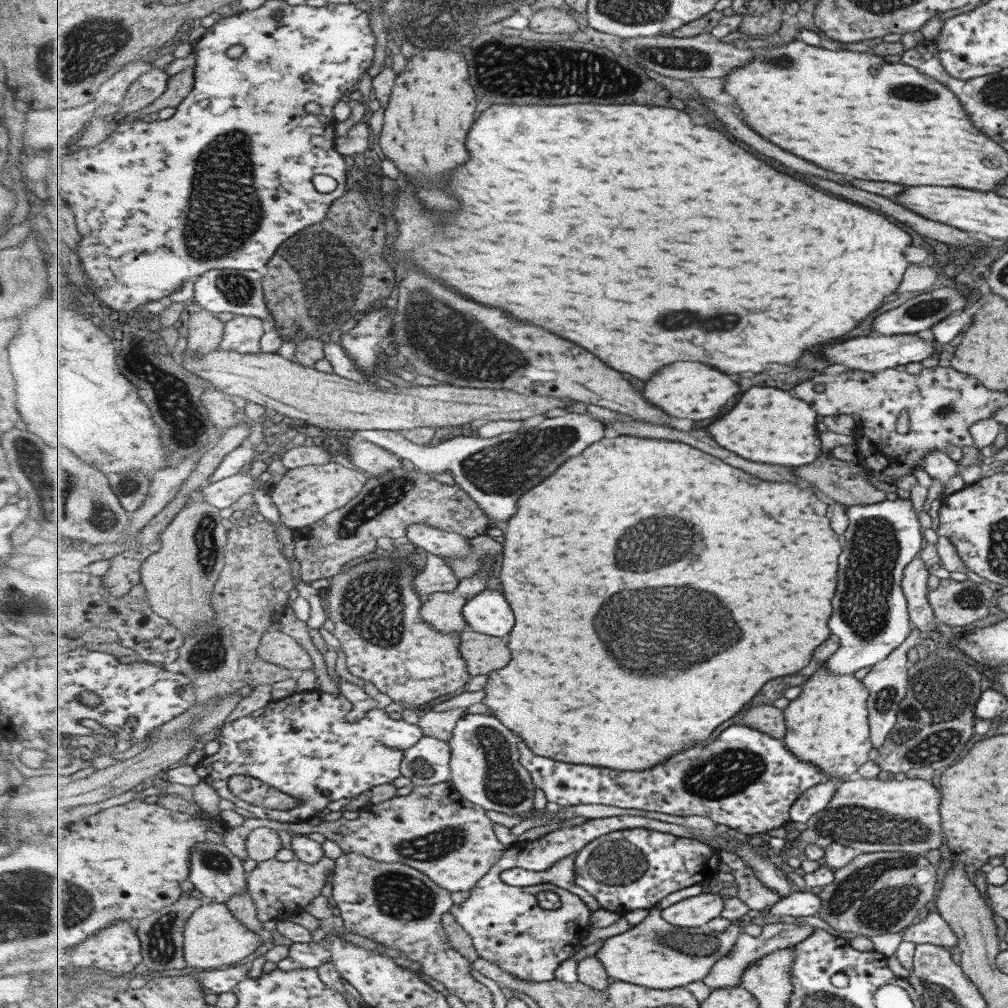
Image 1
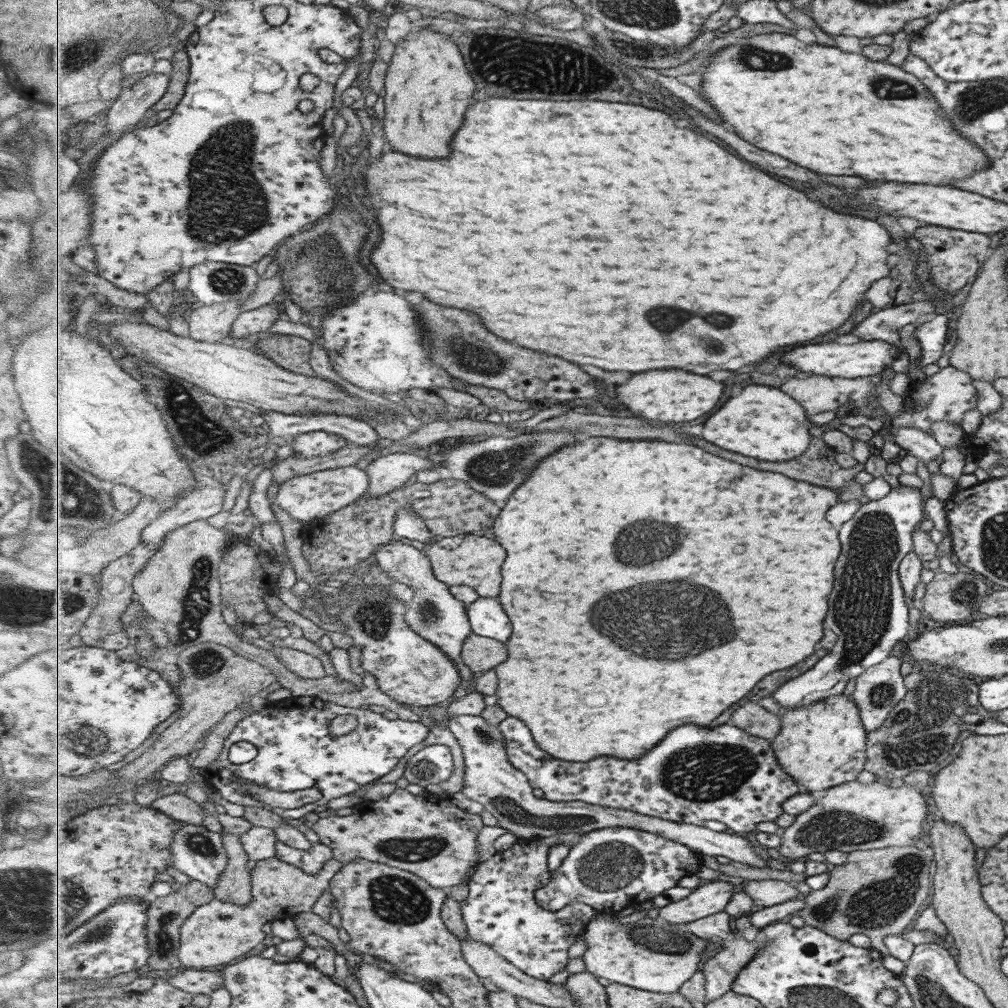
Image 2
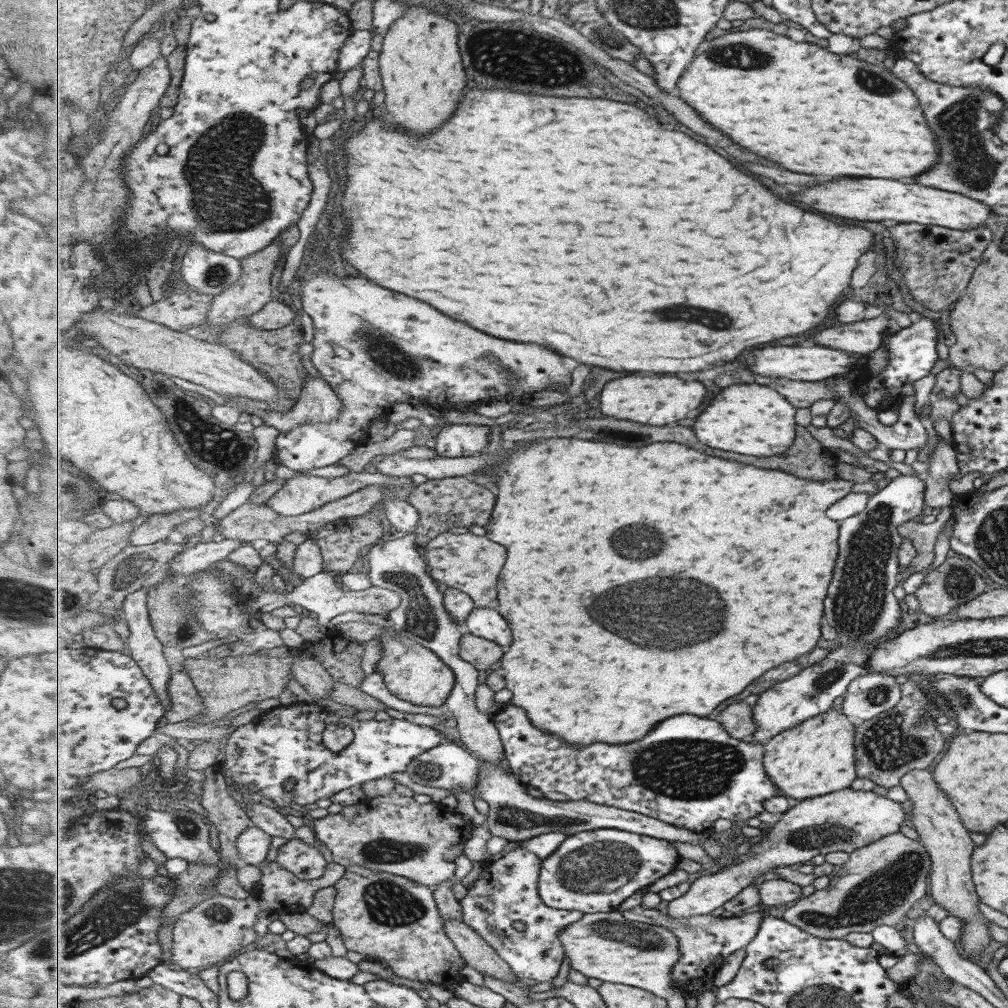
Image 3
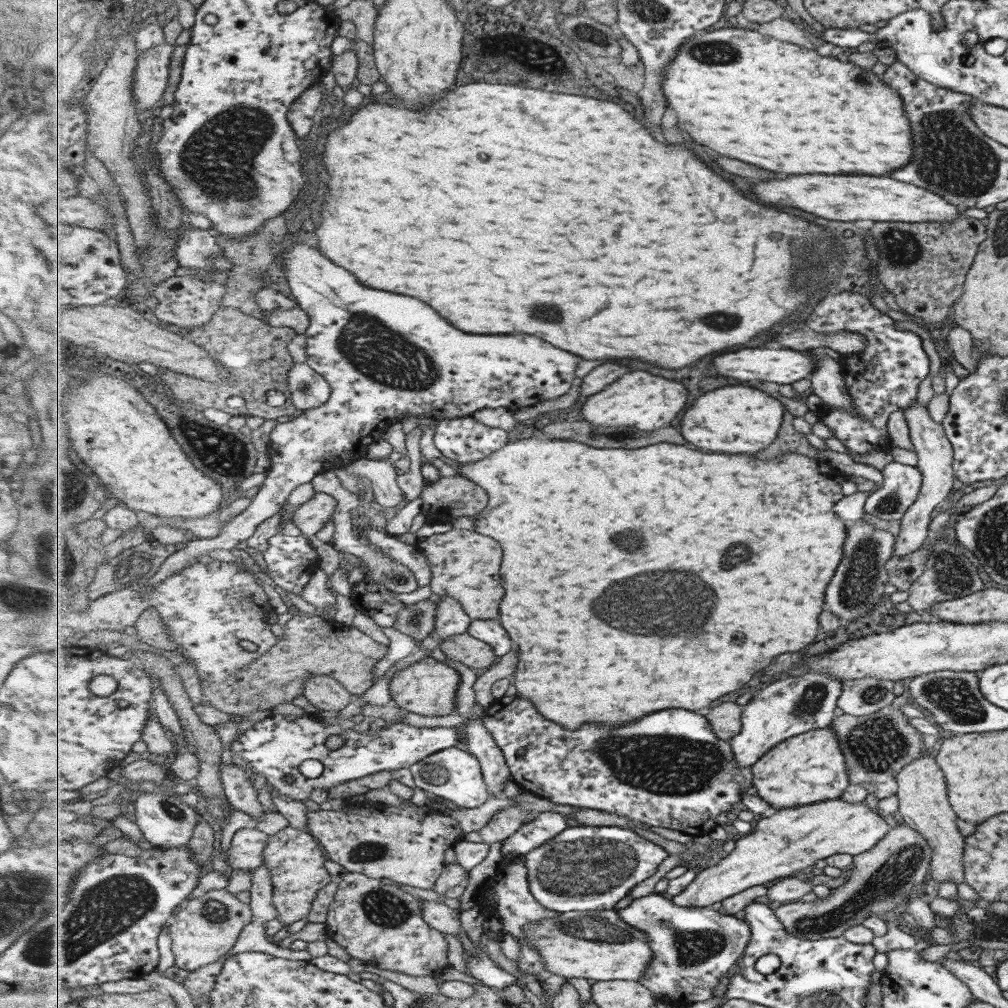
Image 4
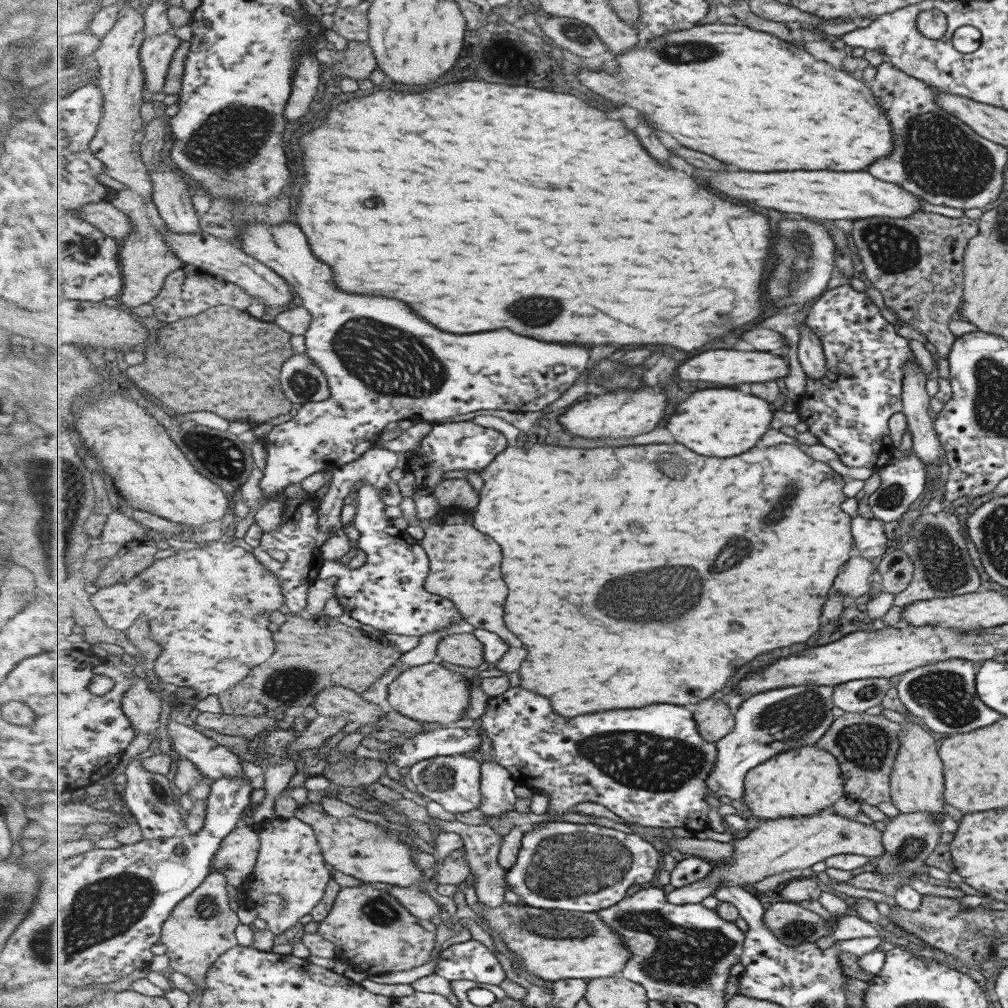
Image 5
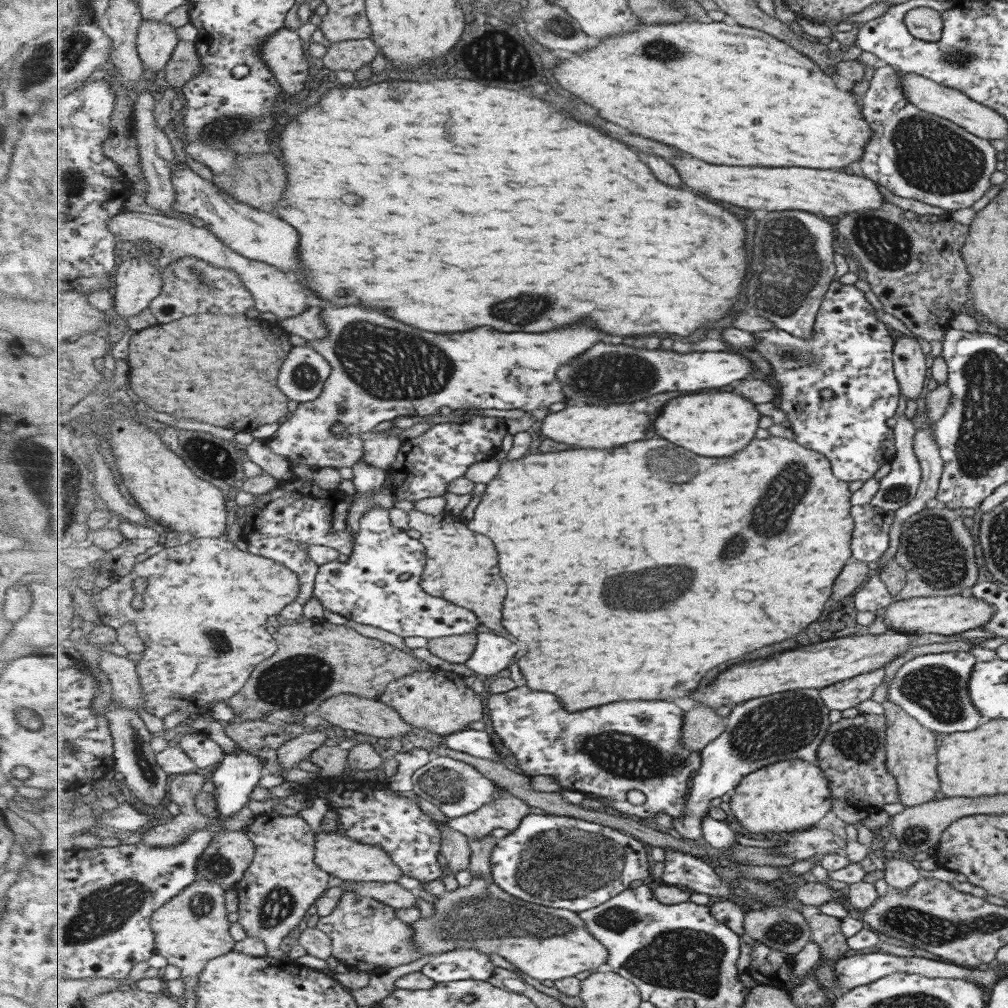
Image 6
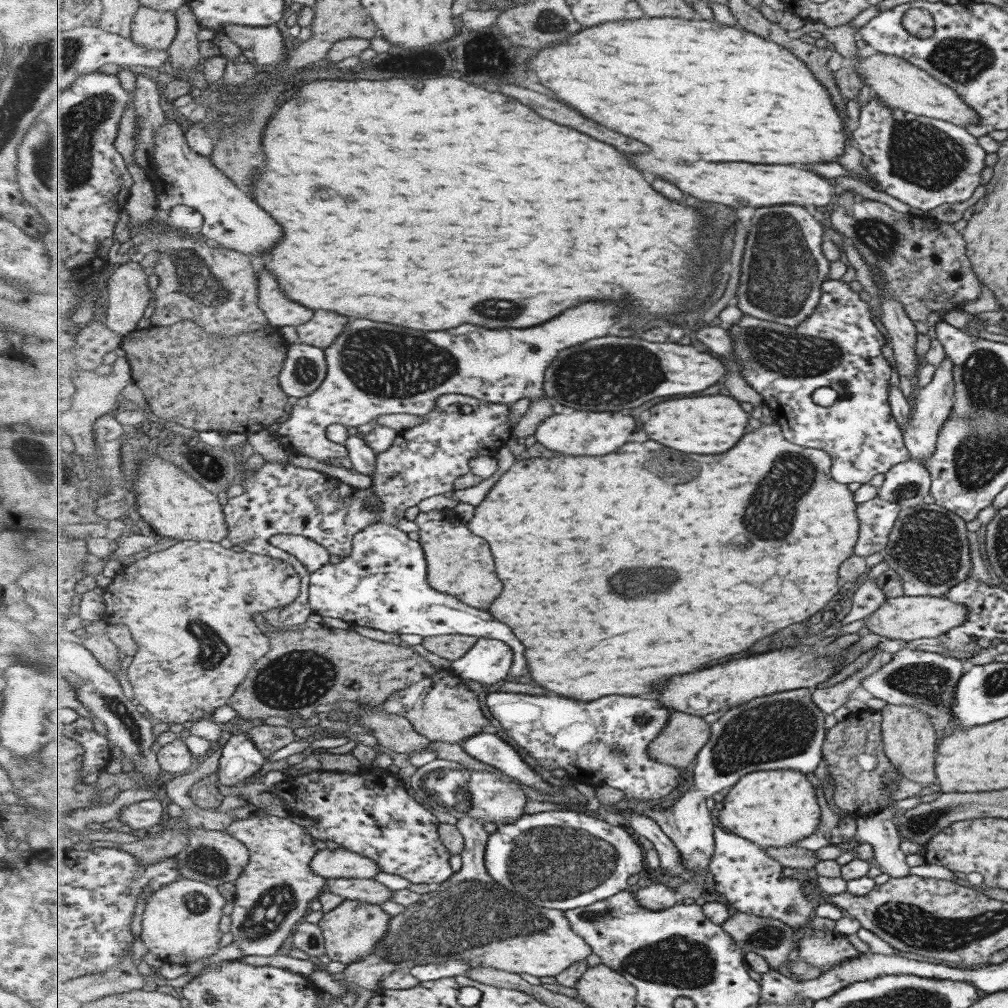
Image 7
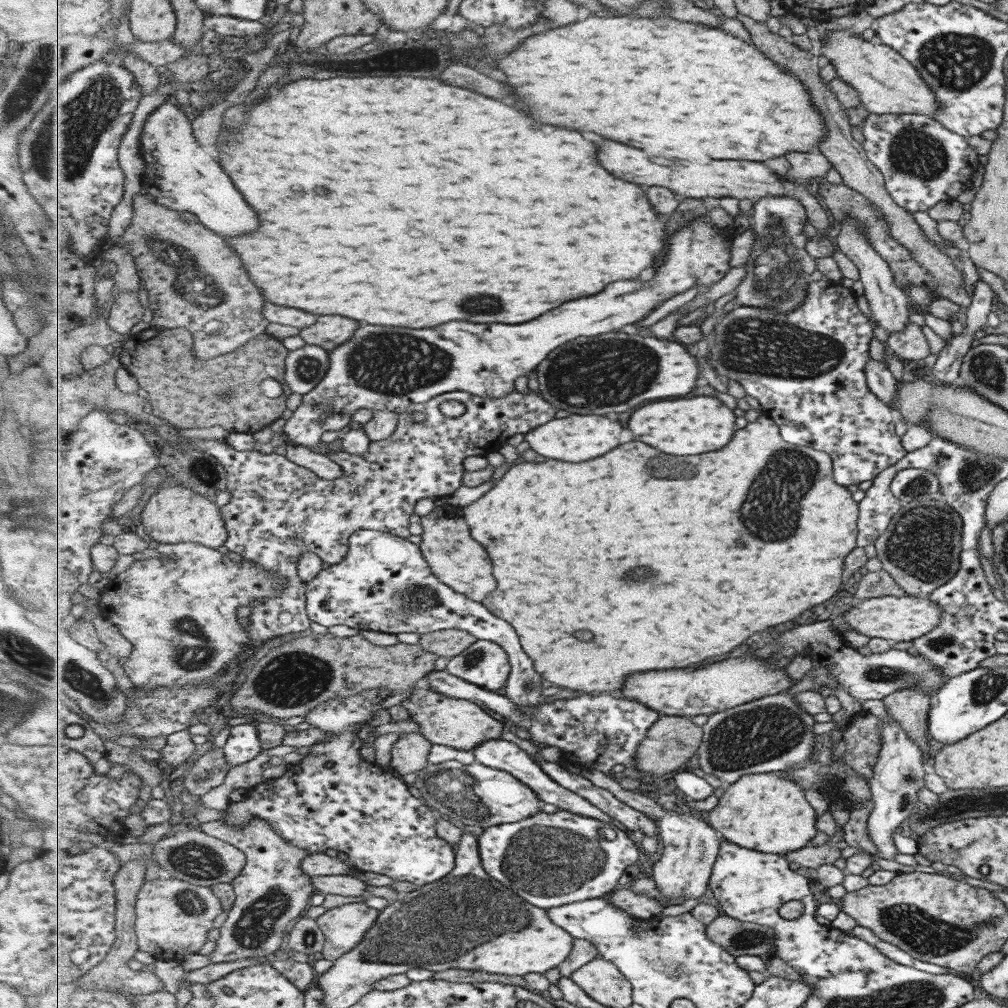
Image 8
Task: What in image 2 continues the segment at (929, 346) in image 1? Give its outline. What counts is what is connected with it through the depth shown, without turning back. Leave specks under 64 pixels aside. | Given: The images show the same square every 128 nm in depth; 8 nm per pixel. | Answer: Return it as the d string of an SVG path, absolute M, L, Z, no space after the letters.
M861 340L853 344L838 344L837 342L821 342L813 346L795 348L783 360L793 364L793 368L810 374L828 377L843 377L844 379L879 375L885 368L891 367L897 358L897 349L883 340Z

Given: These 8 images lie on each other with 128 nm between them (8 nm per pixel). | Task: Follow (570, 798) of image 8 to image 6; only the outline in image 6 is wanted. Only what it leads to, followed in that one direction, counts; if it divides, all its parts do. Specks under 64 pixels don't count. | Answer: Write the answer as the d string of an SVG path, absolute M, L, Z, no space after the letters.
M465 729L445 735L443 740L444 744L440 746L444 746L449 751L463 752L481 759L503 762L491 744L491 736L485 731Z

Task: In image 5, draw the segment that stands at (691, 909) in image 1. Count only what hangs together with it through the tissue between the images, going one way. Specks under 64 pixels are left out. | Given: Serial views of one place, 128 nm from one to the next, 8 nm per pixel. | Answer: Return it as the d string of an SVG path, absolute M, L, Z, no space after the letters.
M822 810L814 816L787 816L776 820L764 820L751 830L746 837L737 838L735 855L731 861L714 863L711 873L704 879L682 888L667 888L667 899L673 904L699 904L716 891L725 887L751 886L769 876L791 872L791 870L810 869L815 862L835 855L859 855L878 857L883 853L881 832L873 824L859 824L835 812Z

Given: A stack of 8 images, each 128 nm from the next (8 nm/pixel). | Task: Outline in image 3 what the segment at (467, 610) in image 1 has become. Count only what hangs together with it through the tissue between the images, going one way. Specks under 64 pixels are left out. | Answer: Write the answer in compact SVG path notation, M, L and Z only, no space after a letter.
M475 607L467 617L466 632L495 641L497 644L509 646L513 642L513 632L509 622L491 608Z

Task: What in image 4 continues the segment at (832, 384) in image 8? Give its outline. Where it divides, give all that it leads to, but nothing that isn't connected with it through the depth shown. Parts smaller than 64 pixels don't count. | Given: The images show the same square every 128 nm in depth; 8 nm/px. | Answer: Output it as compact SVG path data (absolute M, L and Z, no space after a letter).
M839 292L839 294L830 294L817 302L811 324L808 324L814 332L820 334L832 334L833 332L857 332L865 338L865 348L855 354L841 354L839 356L839 366L845 387L847 387L852 404L854 405L851 412L845 410L833 409L831 406L822 402L821 408L815 410L818 420L826 424L832 432L832 436L839 439L843 445L852 453L870 452L871 450L881 450L888 448L889 442L884 439L887 435L887 417L893 411L899 411L907 408L909 404L916 400L917 386L925 378L929 370L929 360L927 354L921 347L921 338L915 332L909 330L895 330L892 320L882 312L877 312L868 298L863 298L859 294L851 292Z

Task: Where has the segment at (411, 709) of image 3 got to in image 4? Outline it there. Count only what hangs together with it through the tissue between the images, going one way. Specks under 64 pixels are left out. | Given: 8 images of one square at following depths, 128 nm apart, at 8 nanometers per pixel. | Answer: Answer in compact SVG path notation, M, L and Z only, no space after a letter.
M385 627L383 628L383 632L390 640L390 648L389 653L385 655L385 659L379 661L377 667L375 667L375 678L373 678L373 684L375 684L377 680L381 680L381 678L387 674L387 668L393 666L393 664L397 664L399 660L407 658L407 656L413 653L416 649L415 638L411 638L411 636L403 634L403 632L399 632L399 629Z

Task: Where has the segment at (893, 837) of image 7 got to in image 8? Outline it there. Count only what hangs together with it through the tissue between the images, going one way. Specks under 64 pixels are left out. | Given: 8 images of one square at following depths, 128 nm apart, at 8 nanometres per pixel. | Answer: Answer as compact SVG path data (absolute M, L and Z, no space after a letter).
M862 701L860 708L879 719L879 733L882 738L882 748L878 755L878 762L872 772L872 778L868 781L868 790L871 794L871 802L874 805L872 812L866 821L867 832L871 836L871 842L877 848L878 858L893 860L897 854L891 834L895 828L903 823L904 819L915 812L917 790L923 788L923 776L928 769L925 768L925 759L922 758L918 745L907 739L905 732L887 716L883 701Z

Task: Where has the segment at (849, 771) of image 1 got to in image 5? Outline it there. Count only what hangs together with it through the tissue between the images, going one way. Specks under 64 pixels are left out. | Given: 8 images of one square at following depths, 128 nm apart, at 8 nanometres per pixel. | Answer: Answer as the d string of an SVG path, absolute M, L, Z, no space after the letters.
M817 744L793 748L767 760L746 777L746 792L743 799L747 810L757 819L776 820L795 816L814 816L821 810L832 806L843 796L844 780L838 760L830 752L818 748Z

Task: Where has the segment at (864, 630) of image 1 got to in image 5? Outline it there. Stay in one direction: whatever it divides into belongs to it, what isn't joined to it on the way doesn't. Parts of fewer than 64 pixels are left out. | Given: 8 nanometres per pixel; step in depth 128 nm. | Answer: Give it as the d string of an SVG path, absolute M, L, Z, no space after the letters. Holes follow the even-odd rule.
M911 452L909 455L903 455L892 463L883 464L877 469L879 479L878 488L868 496L867 505L870 512L880 520L891 522L897 520L905 509L923 492L924 481L926 480L926 473L924 472L923 462ZM855 554L843 565L843 572L835 578L833 590L843 598L843 606L849 606L855 598L871 592L871 574L875 567L869 559ZM789 686L744 698L736 712L735 730L718 746L718 764L708 784L715 793L745 804L746 777L767 760L793 748L816 744L833 722L831 715L833 687Z

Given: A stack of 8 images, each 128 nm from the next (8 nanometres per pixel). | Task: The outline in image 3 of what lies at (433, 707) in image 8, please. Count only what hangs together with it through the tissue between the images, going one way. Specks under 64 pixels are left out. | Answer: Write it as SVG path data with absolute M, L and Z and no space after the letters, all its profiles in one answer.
M391 623L389 627L383 629L385 633L377 638L382 644L383 652L375 669L383 674L387 688L404 701L413 701L413 704L421 706L444 708L456 684L453 669L433 649L399 633Z

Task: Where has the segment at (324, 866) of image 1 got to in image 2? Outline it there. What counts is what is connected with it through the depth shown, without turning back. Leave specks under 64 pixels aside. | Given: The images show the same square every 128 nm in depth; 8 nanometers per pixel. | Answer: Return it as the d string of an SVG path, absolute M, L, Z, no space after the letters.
M276 856L267 860L256 861L256 867L251 870L251 896L253 901L245 906L241 904L233 904L226 901L214 899L211 903L205 903L195 909L195 912L185 919L181 927L181 946L179 948L179 958L182 966L186 968L196 969L218 969L224 967L225 964L237 963L259 946L267 938L263 932L263 926L267 922L272 923L281 919L293 919L297 914L309 912L315 906L315 903L330 889L331 880L337 875L344 865L337 859L327 861L325 867L321 868L318 874L308 874L301 867L289 864L279 860Z

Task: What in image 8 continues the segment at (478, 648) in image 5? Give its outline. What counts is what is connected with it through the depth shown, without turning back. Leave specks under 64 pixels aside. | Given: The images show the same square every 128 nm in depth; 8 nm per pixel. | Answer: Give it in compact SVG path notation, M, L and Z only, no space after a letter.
M449 628L422 635L419 643L427 652L433 652L437 656L442 656L450 660L465 652L477 640L478 638L473 636L473 634L469 634L469 632Z

